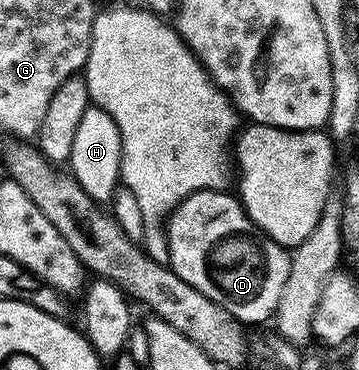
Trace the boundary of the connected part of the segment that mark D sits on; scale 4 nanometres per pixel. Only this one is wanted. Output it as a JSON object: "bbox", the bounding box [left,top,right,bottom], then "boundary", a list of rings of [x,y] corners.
{"bbox":[165,191,292,323],"boundary":[[[201,191],[188,197],[174,210],[165,228],[170,246],[169,266],[185,283],[192,285],[192,289],[204,293],[204,297],[232,313],[239,323],[270,323],[288,284],[292,255],[252,222],[237,194],[230,194],[226,191]]]}

